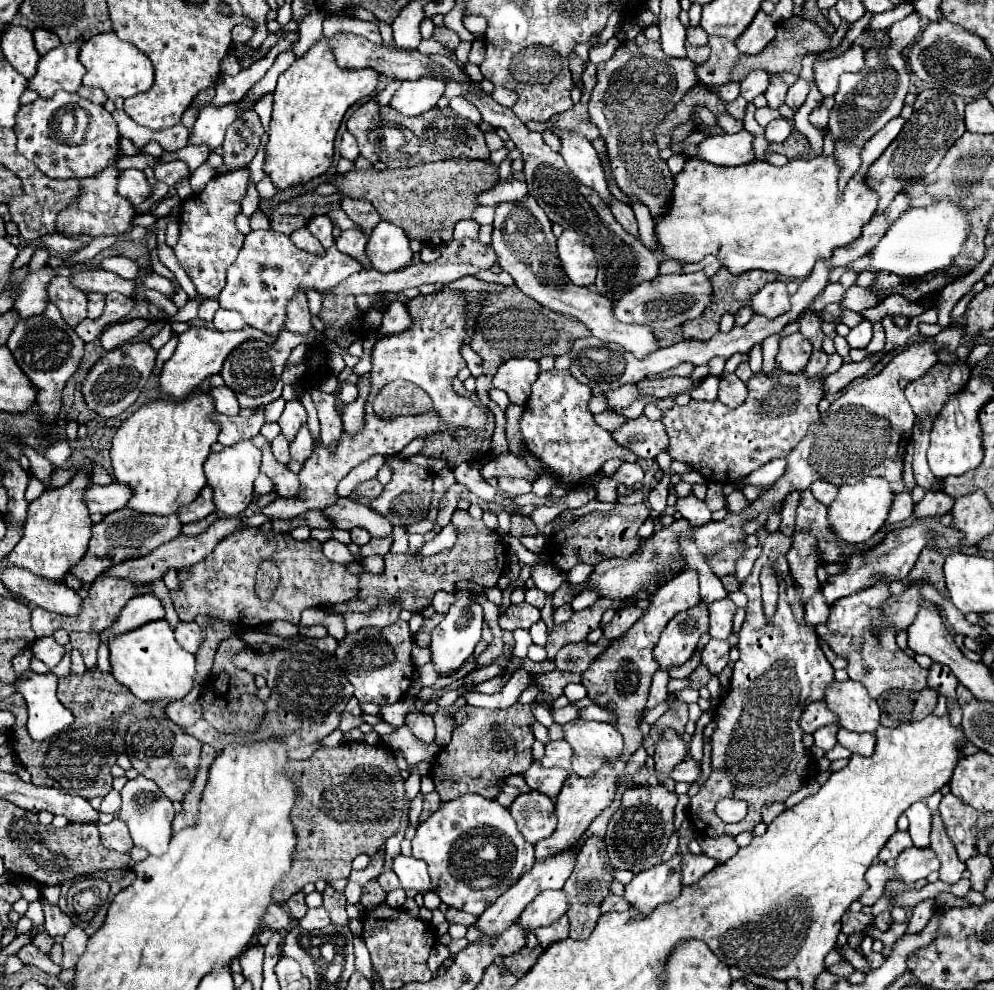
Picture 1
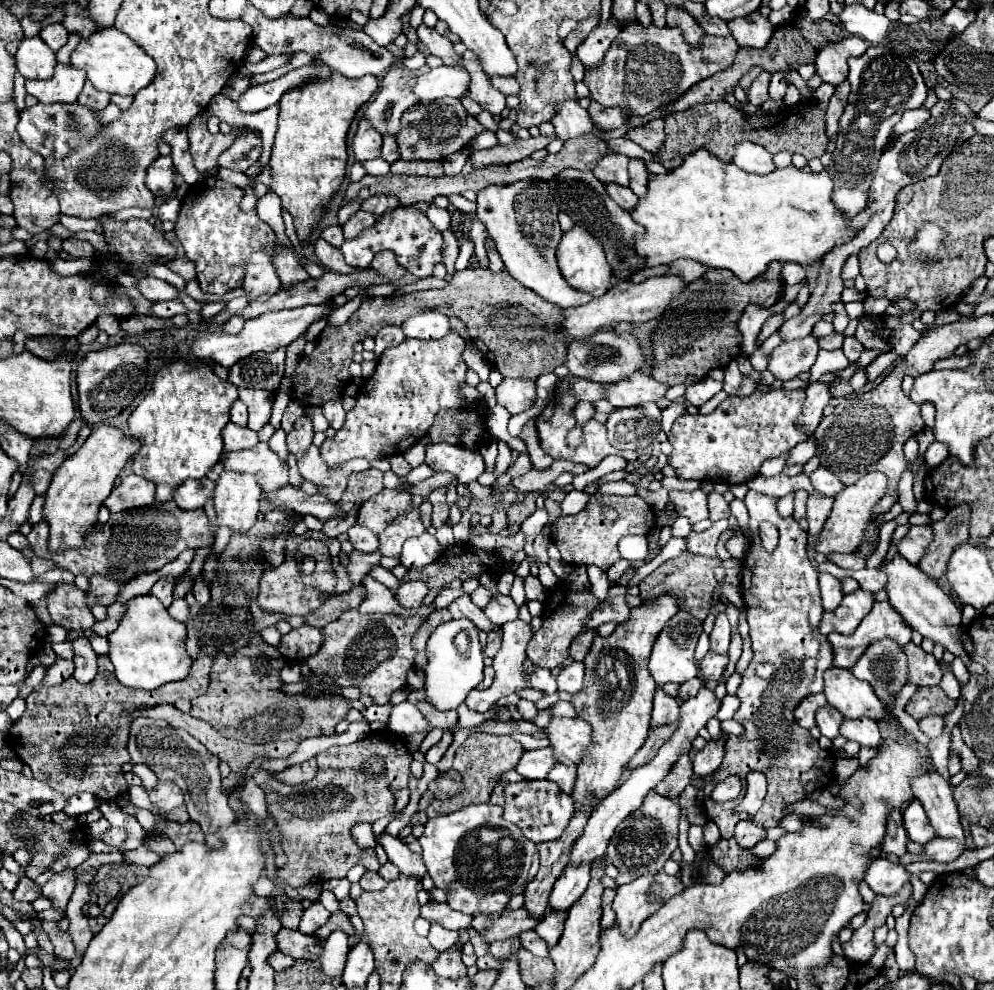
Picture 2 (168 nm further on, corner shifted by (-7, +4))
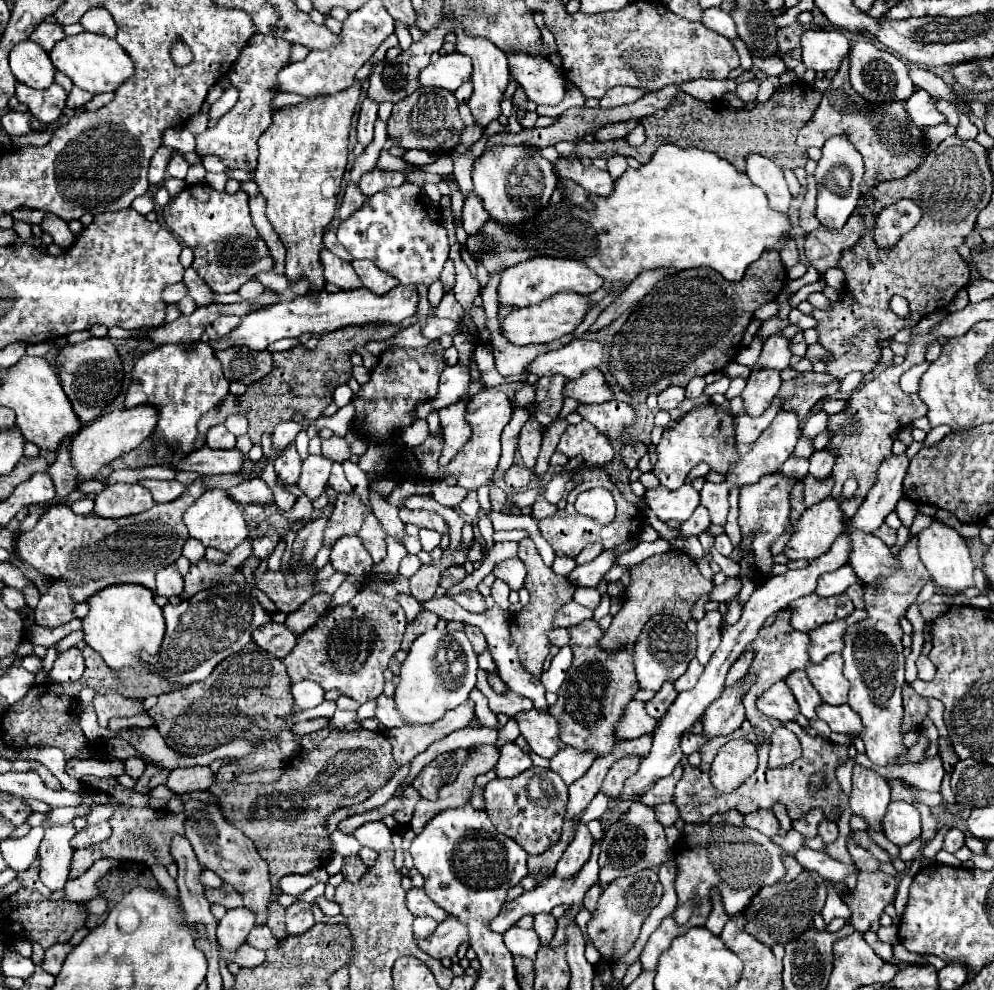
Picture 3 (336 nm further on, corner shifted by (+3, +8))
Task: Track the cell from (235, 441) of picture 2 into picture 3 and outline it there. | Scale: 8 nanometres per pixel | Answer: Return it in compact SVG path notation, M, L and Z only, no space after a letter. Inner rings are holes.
M223 424L213 426L207 432L207 446L217 448L217 450L231 450L235 448L235 436L229 434L229 430Z

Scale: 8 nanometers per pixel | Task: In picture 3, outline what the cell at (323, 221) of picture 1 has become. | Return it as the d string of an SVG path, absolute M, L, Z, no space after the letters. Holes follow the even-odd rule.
M327 230L325 236L323 236L323 240L325 240L325 248L327 248L329 252L333 252L335 256L341 256L345 262L353 262L353 260L349 258L349 252L347 252L339 242L337 242L335 230Z

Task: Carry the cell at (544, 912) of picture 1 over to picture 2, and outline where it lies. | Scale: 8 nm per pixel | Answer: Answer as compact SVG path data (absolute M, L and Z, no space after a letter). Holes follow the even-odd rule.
M583 862L583 866L571 866L563 870L549 896L551 910L569 910L571 904L583 894L583 890L587 890L589 866L589 862Z

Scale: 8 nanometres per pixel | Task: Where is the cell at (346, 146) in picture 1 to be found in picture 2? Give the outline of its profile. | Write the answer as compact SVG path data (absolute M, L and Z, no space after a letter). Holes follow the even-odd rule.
M361 120L359 128L353 136L351 148L353 148L357 160L379 158L381 156L381 134L377 130L373 130L371 126L367 126L365 120Z

